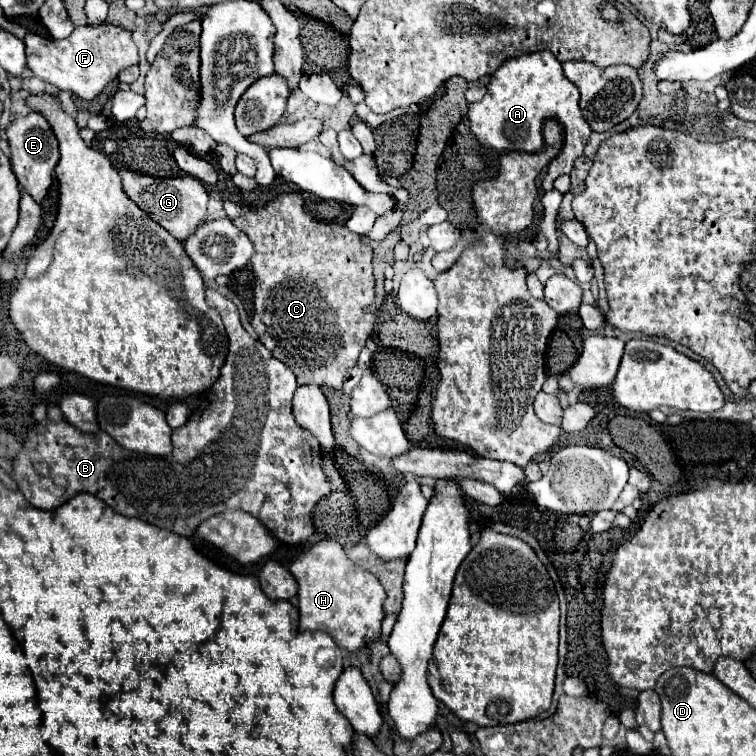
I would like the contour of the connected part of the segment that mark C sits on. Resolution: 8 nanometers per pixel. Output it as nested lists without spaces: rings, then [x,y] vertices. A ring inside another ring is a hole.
[[[298,192],[282,194],[266,206],[256,208],[250,214],[242,214],[232,222],[252,240],[256,250],[252,256],[252,272],[256,276],[252,326],[260,342],[274,358],[284,362],[296,374],[298,384],[316,384],[340,390],[348,368],[356,364],[360,350],[375,327],[375,315],[366,308],[374,304],[372,246],[364,244],[360,236],[350,232],[344,224],[326,224],[312,218],[304,210],[304,198]],[[322,314],[326,314],[326,320],[320,320]]]

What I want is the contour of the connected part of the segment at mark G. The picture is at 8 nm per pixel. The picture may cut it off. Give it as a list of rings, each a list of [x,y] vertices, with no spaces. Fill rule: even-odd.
[[[118,168],[118,174],[122,178],[122,188],[134,204],[144,210],[156,224],[166,228],[174,238],[186,240],[190,234],[196,232],[198,224],[206,216],[206,204],[208,194],[200,180],[192,176],[178,176],[178,178],[154,178],[140,172],[132,172],[126,168]]]

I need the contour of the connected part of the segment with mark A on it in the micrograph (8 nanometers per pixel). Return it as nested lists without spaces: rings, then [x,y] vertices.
[[[534,52],[534,54],[522,54],[518,58],[510,58],[506,60],[490,78],[488,82],[488,92],[480,102],[472,102],[468,104],[468,120],[470,120],[470,130],[472,134],[478,138],[478,142],[484,148],[494,148],[500,152],[508,152],[508,150],[524,150],[524,152],[540,152],[542,150],[542,126],[544,120],[548,118],[558,118],[560,124],[564,126],[564,141],[561,152],[555,157],[547,168],[546,175],[542,181],[542,187],[546,192],[552,190],[552,182],[562,176],[562,174],[570,174],[574,162],[582,156],[586,140],[590,136],[590,128],[586,124],[586,120],[582,118],[582,112],[579,107],[580,93],[578,88],[564,76],[562,72],[562,64],[556,60],[556,56],[552,52]]]

